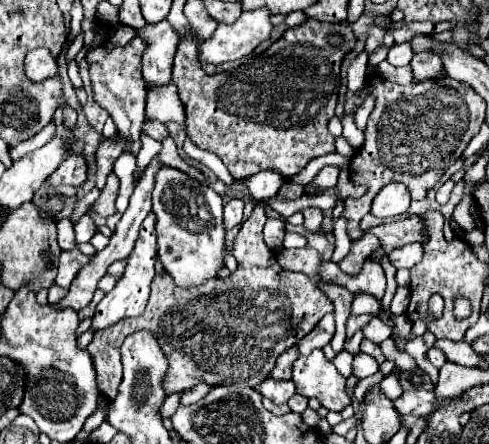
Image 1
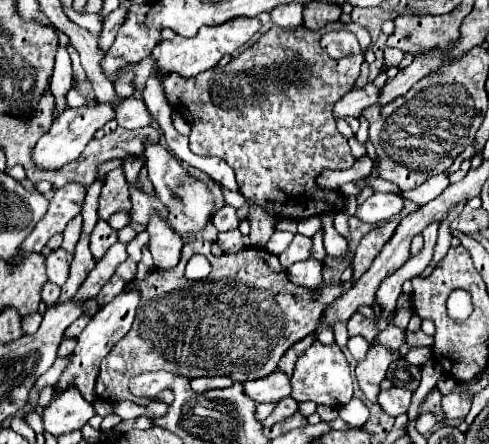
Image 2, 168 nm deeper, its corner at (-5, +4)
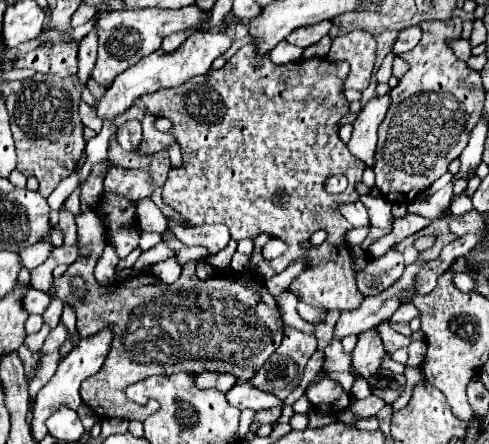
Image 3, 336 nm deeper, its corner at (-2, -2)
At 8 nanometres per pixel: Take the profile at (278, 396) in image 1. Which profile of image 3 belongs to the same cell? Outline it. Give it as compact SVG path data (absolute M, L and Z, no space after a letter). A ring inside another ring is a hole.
M237 382L225 396L227 396L229 404L239 408L239 410L251 408L251 410L259 412L259 410L269 410L273 406L283 406L283 400L279 400L277 396L273 396L269 392L263 392L255 386L251 386L249 382L247 384Z

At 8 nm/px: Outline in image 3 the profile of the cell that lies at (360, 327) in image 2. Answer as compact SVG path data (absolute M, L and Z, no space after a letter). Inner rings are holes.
M381 322L381 324L377 326L377 332L379 332L379 336L381 336L381 340L383 340L383 344L385 344L385 348L387 348L389 354L395 352L395 350L401 348L401 346L409 346L409 342L411 342L407 336L395 332L387 322Z

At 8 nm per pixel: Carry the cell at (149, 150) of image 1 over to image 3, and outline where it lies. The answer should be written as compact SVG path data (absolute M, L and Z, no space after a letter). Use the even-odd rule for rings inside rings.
M169 256L167 260L151 266L151 272L163 282L175 282L181 274L181 264L177 262L177 256Z

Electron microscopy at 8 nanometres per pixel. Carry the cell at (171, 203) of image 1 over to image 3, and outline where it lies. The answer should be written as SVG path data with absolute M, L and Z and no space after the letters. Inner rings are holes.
M129 120L127 124L119 126L117 142L121 144L123 150L127 150L127 152L137 150L141 144L141 138L143 138L143 134L141 134L141 122L139 120Z

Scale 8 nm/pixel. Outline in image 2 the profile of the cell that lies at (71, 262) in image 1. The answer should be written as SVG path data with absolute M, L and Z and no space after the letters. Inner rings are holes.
M58 248L54 250L52 254L46 256L46 274L48 274L48 280L62 286L66 280L68 280L68 266L72 262L72 254Z

